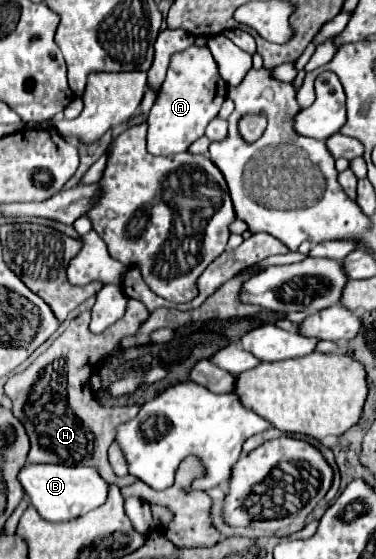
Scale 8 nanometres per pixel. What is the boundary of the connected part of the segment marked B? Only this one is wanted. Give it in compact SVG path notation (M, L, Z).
M25 464L17 478L31 502L31 506L49 522L65 522L99 508L107 498L107 482L97 470L87 466L57 466L57 464Z

